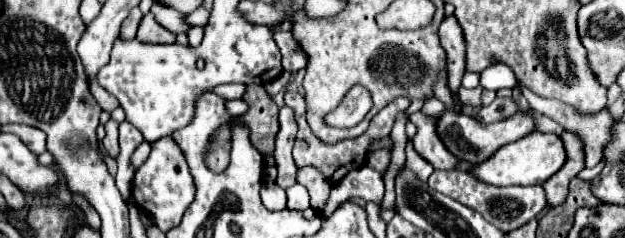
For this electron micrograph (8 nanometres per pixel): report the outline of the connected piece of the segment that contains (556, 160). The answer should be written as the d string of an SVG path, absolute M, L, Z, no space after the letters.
M533 132L525 138L519 138L507 146L501 146L491 158L475 164L469 172L491 186L515 186L515 184L543 184L549 180L565 162L563 142L555 134Z

